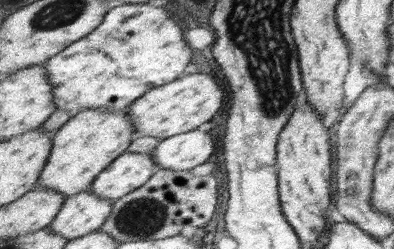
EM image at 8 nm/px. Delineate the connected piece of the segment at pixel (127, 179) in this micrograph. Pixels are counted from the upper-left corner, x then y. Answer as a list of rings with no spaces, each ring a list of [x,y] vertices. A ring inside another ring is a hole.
[[[123,153],[99,175],[89,191],[117,201],[142,188],[158,169],[150,154]]]

